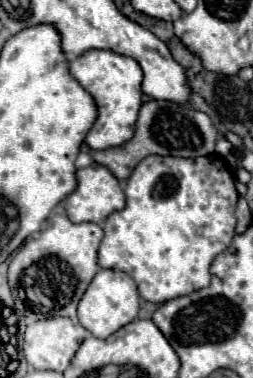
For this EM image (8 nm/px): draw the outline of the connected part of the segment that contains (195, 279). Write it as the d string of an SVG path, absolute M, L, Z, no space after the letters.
M146 156L130 174L124 186L126 206L112 212L104 222L104 238L100 244L100 266L126 272L134 278L144 300L162 304L166 300L186 296L210 284L210 264L214 256L222 254L234 238L236 200L234 172L226 160L218 156L174 158L174 156Z

